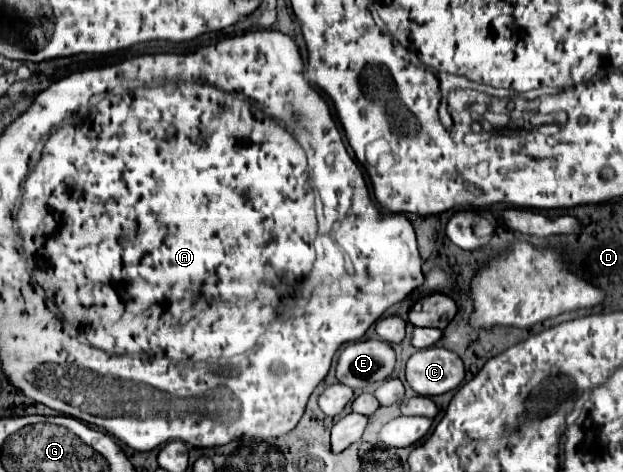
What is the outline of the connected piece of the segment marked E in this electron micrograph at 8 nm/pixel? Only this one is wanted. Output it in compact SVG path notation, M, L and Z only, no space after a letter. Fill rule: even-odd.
M359 340L347 344L337 358L337 380L349 388L365 388L393 372L395 352L381 340Z

